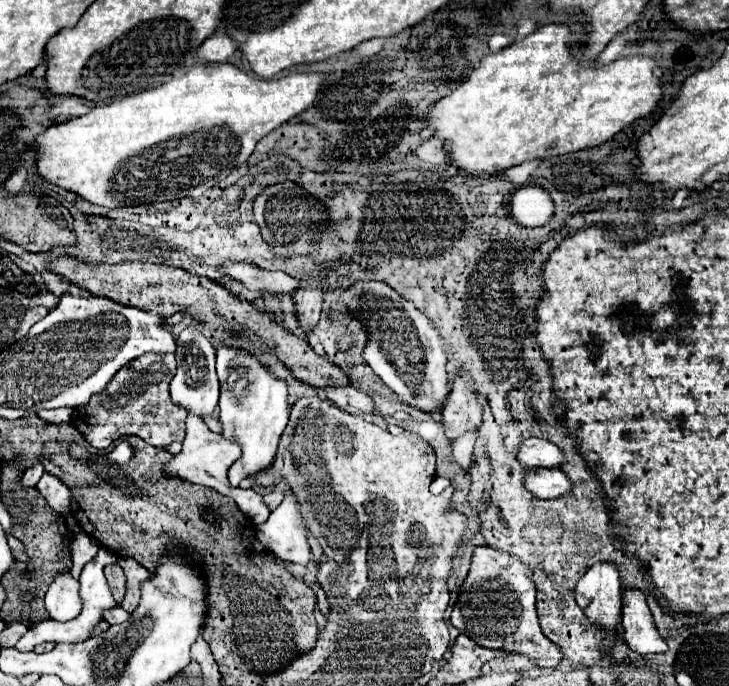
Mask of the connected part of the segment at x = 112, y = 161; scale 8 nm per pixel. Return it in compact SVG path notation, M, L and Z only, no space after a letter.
M196 65L186 75L156 89L96 106L88 115L48 127L36 137L36 173L82 199L106 209L200 197L248 161L260 137L278 129L312 105L322 73L290 73L282 79L258 79L236 65Z

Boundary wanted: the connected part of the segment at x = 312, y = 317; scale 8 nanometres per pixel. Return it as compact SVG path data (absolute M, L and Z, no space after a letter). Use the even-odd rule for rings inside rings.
M302 283L302 289L296 291L294 299L294 311L296 311L296 319L300 329L304 331L304 335L308 335L320 319L320 311L322 311L322 289L316 289L310 283Z

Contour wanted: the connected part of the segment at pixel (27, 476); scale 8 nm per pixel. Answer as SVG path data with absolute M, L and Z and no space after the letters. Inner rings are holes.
M34 463L34 467L30 467L24 475L22 475L22 485L24 487L36 487L36 483L38 483L38 479L40 479L40 475L42 475L42 463Z

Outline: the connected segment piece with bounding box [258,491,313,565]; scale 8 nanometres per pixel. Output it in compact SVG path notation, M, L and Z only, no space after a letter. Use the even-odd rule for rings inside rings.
M286 491L282 505L270 513L270 519L258 525L258 539L276 557L306 565L313 557L309 543L309 531L304 527L300 505Z

